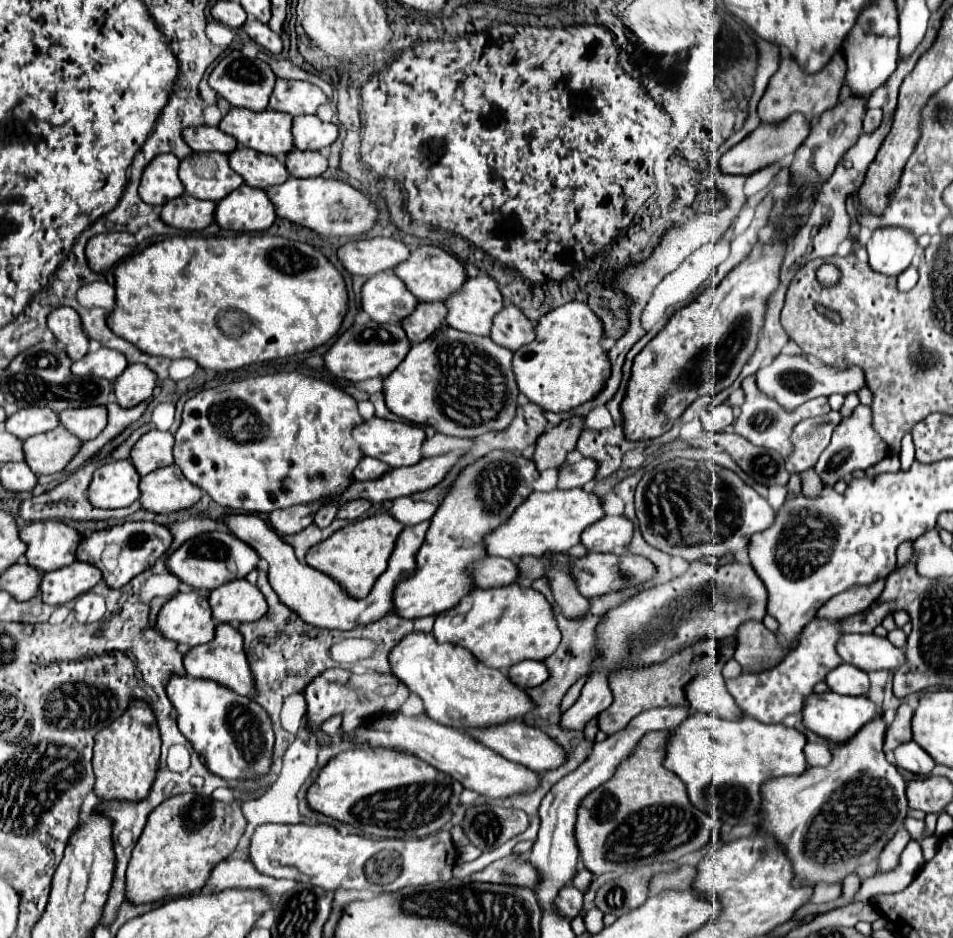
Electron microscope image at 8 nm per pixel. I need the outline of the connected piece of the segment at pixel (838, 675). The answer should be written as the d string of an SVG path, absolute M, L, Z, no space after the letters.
M840 664L834 670L830 670L824 682L832 692L844 696L862 696L870 688L868 674L860 668L852 668L850 664Z

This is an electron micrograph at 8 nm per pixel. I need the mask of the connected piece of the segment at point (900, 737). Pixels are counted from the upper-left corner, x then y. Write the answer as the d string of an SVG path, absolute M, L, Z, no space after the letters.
M906 702L900 704L894 722L892 722L892 724L888 726L888 730L886 730L884 752L890 752L890 750L894 750L896 746L900 746L900 744L912 740L912 736L910 736L910 734L912 734L912 732L910 732L910 720L912 720L912 714L914 714L914 710L912 710Z

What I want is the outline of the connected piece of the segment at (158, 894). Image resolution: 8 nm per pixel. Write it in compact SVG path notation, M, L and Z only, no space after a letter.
M178 794L174 798L164 800L148 816L146 828L140 840L136 842L136 848L132 850L132 860L126 872L128 900L144 904L144 902L156 902L160 898L178 898L186 894L196 894L206 884L212 868L234 852L244 830L246 830L246 818L242 814L242 806L238 800L220 802L210 796L198 796L198 794Z

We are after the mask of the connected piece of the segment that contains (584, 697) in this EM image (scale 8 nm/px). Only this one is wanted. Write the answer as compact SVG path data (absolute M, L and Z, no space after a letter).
M594 670L588 682L584 684L576 704L562 714L560 726L564 730L582 732L586 724L600 712L604 712L610 704L612 704L612 692L608 688L608 676L602 670Z

